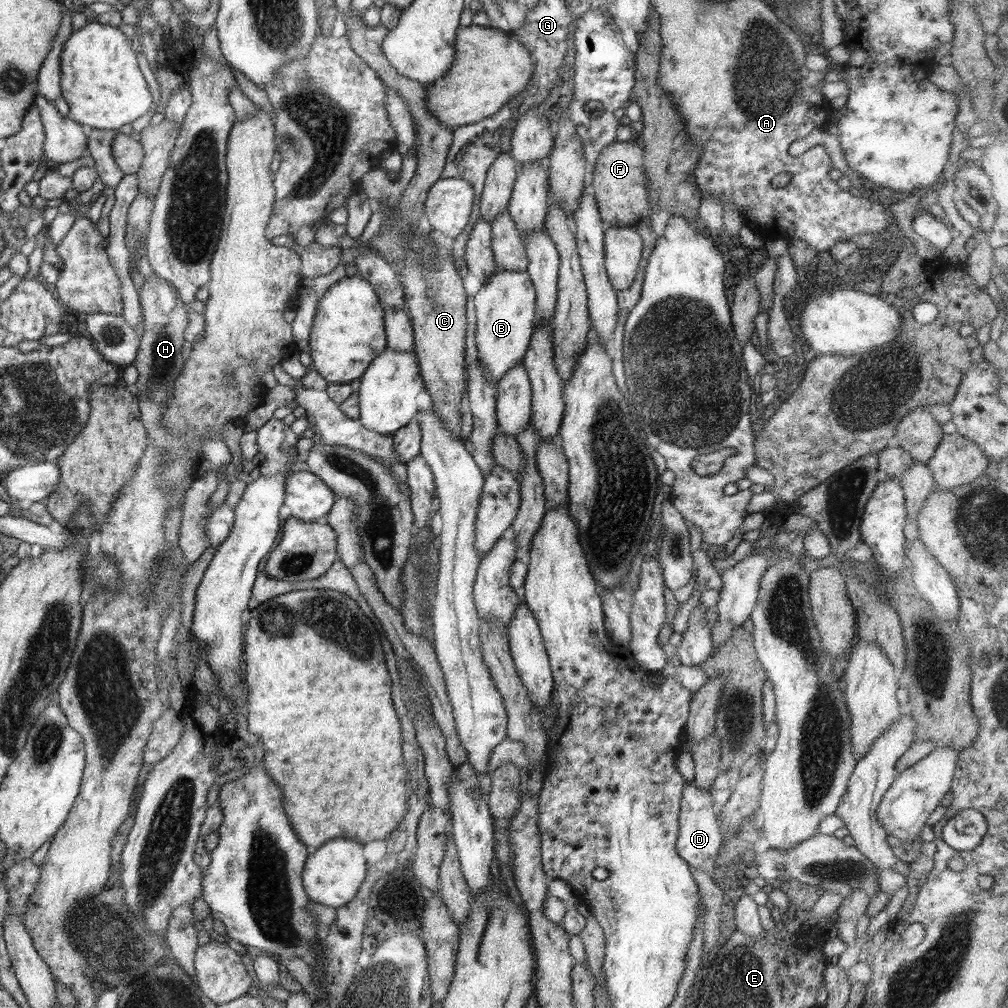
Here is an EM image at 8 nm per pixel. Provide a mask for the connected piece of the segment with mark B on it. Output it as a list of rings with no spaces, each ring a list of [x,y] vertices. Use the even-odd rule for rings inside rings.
[[[498,269],[490,274],[478,294],[474,296],[476,308],[475,344],[477,358],[485,371],[497,383],[508,369],[523,362],[534,334],[536,315],[536,294],[526,271]]]

